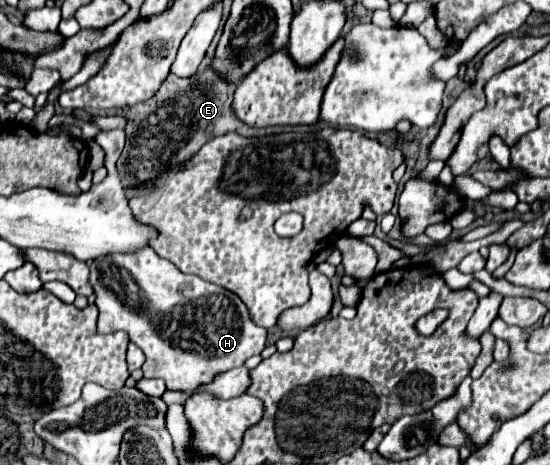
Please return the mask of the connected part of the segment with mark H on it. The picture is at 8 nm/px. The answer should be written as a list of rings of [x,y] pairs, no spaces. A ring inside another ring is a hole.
[[[151,248],[105,254],[95,258],[89,268],[91,268],[89,284],[93,286],[95,306],[99,308],[97,330],[127,332],[129,340],[137,344],[147,358],[142,366],[143,376],[148,379],[164,380],[167,390],[191,394],[199,386],[213,382],[217,374],[243,366],[243,362],[249,356],[261,354],[261,350],[265,348],[267,330],[251,322],[245,304],[235,294],[229,294],[229,290],[209,284],[197,276],[179,274],[179,270],[173,264],[165,262],[165,258],[157,256]]]

